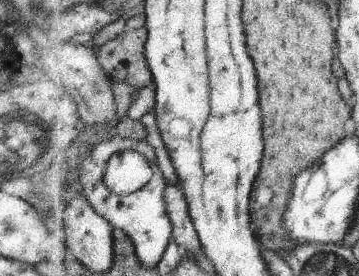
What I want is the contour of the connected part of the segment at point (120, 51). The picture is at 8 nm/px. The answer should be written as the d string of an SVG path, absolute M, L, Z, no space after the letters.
M146 27L126 30L119 38L101 47L101 65L112 78L129 82L138 90L150 86L154 82L154 74L146 54L149 38Z

